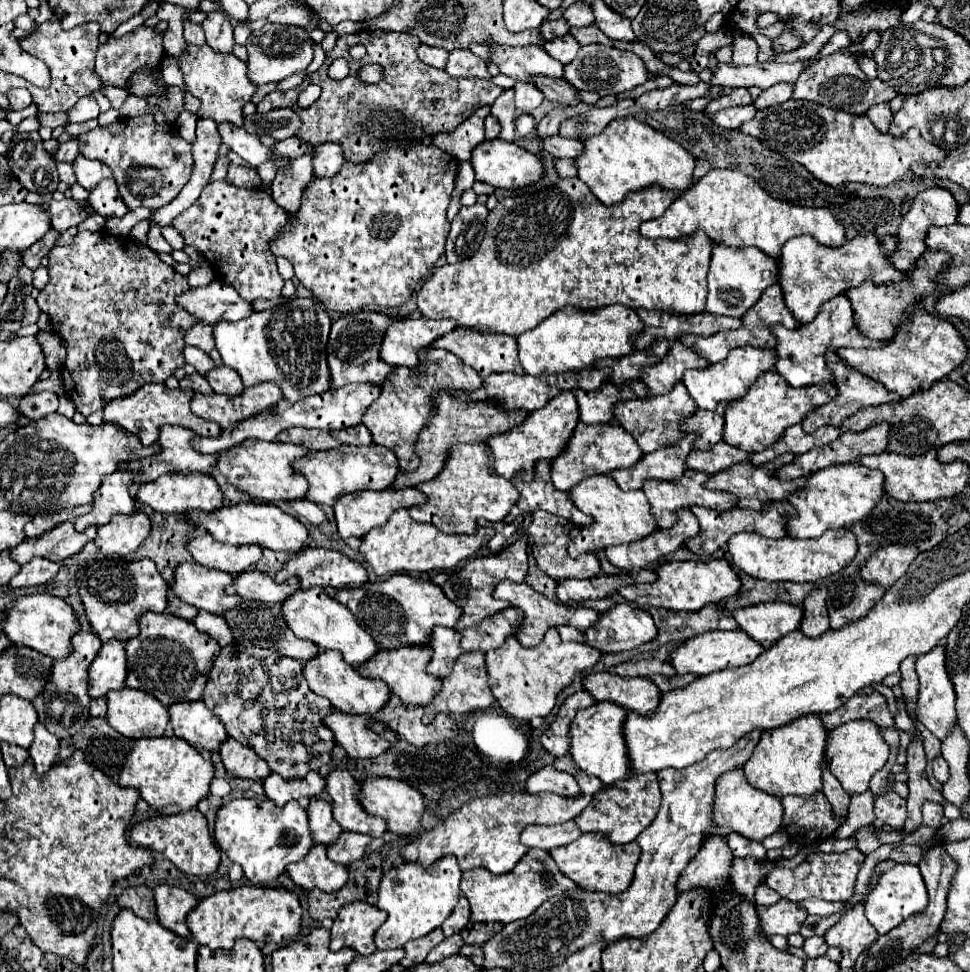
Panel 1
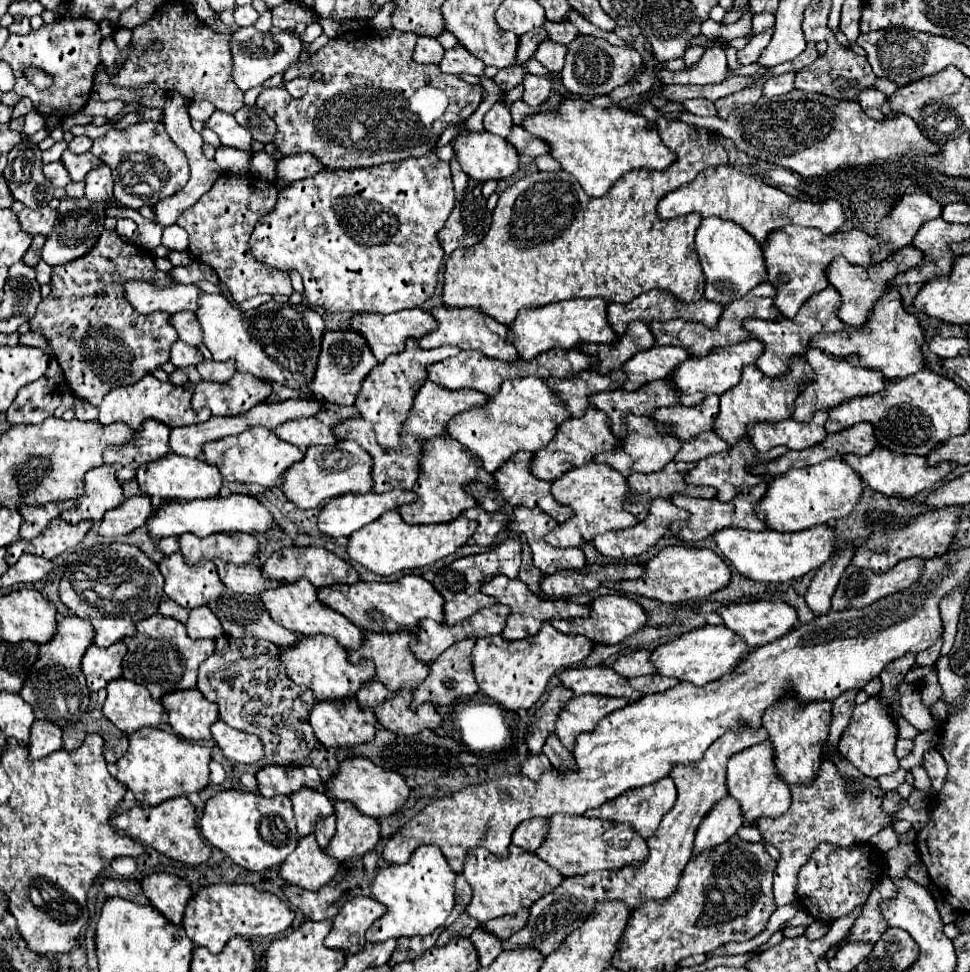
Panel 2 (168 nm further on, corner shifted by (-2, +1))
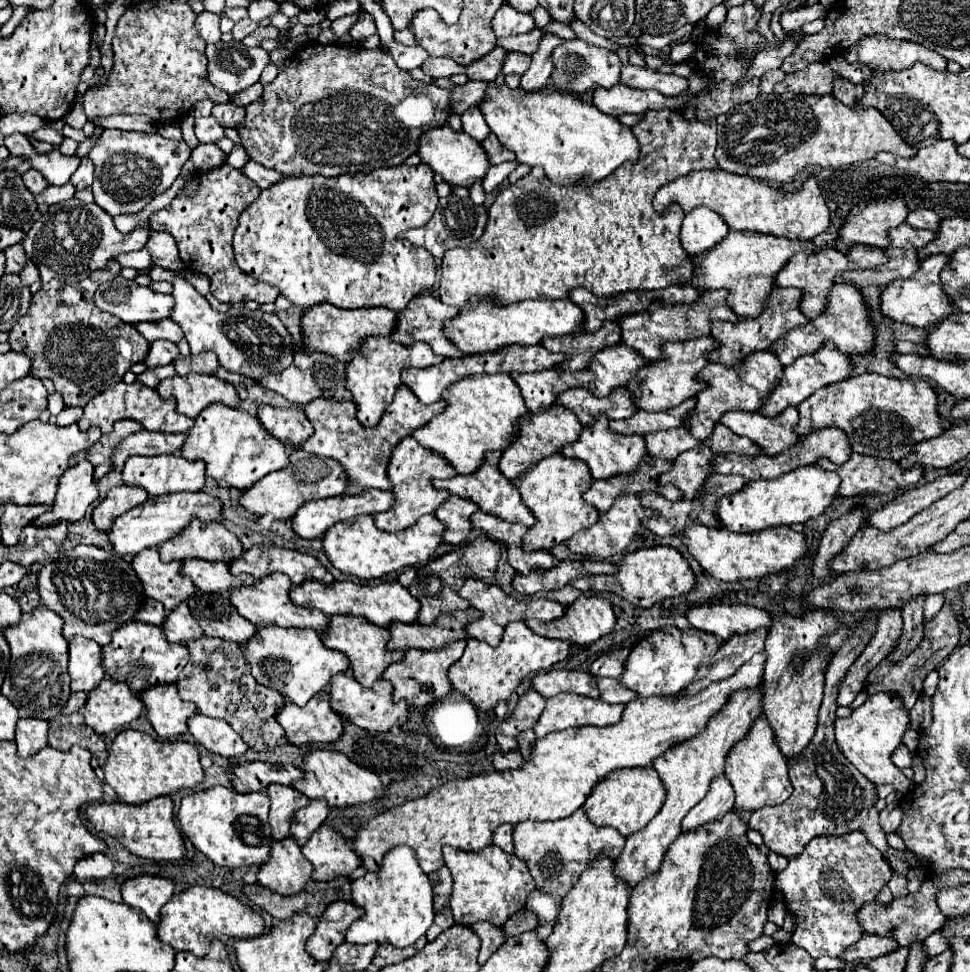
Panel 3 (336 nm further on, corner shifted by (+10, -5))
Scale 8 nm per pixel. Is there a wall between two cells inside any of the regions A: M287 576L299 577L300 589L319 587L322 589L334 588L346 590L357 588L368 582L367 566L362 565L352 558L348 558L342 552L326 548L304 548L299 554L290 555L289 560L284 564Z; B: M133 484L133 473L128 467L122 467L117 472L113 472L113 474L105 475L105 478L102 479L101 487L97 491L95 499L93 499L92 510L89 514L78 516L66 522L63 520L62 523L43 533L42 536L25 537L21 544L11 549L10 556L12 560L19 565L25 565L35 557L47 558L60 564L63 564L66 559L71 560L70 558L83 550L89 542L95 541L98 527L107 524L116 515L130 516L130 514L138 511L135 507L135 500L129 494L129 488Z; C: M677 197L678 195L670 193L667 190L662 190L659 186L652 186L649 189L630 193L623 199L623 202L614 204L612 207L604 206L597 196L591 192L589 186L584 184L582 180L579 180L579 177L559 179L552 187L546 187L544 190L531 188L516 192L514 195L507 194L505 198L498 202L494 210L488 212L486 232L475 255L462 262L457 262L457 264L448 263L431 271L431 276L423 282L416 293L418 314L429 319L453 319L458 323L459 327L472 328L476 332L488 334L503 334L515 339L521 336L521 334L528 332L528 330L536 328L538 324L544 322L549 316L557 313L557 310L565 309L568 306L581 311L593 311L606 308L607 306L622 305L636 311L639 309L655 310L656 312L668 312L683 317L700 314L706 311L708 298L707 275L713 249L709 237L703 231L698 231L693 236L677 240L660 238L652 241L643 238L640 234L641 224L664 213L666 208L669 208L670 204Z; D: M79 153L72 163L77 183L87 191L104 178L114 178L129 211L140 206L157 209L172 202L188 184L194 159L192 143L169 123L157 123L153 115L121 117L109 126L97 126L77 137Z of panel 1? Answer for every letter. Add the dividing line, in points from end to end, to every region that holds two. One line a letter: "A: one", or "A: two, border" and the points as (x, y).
A: one
B: two, border (73, 519), (74, 527), (78, 530), (85, 529), (92, 524), (97, 527)
C: one
D: two, border (80, 153), (104, 163), (114, 177)

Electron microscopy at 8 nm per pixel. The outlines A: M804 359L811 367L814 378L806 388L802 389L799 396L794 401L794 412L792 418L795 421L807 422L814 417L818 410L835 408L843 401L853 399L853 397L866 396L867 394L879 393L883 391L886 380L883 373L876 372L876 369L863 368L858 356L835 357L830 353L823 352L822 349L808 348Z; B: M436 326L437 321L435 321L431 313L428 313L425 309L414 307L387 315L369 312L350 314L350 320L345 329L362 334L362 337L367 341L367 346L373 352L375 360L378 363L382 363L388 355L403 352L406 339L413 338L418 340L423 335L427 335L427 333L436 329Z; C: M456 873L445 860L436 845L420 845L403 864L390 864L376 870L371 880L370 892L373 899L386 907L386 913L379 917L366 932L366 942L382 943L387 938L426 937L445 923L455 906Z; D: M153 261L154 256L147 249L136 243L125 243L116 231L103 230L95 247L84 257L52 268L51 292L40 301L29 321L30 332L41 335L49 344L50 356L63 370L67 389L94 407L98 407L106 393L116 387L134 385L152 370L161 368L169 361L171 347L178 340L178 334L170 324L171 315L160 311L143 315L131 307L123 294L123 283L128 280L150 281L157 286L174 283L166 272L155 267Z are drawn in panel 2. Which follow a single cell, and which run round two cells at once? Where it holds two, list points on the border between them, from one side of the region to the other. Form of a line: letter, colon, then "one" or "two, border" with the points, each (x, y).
A: one
B: one
C: one
D: one

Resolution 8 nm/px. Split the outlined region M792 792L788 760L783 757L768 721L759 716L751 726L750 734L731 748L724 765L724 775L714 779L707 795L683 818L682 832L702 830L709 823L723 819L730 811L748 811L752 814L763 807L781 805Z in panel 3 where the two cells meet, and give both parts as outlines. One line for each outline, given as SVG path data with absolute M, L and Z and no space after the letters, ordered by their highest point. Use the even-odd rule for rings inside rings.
M763 716L754 721L750 734L731 748L724 765L724 775L730 780L734 790L736 812L748 811L752 814L763 807L781 805L793 792L788 774L788 760L783 757L773 730Z
M725 775L715 778L710 789L682 820L682 832L702 830L709 823L719 821L730 811L734 811L735 795L730 780Z

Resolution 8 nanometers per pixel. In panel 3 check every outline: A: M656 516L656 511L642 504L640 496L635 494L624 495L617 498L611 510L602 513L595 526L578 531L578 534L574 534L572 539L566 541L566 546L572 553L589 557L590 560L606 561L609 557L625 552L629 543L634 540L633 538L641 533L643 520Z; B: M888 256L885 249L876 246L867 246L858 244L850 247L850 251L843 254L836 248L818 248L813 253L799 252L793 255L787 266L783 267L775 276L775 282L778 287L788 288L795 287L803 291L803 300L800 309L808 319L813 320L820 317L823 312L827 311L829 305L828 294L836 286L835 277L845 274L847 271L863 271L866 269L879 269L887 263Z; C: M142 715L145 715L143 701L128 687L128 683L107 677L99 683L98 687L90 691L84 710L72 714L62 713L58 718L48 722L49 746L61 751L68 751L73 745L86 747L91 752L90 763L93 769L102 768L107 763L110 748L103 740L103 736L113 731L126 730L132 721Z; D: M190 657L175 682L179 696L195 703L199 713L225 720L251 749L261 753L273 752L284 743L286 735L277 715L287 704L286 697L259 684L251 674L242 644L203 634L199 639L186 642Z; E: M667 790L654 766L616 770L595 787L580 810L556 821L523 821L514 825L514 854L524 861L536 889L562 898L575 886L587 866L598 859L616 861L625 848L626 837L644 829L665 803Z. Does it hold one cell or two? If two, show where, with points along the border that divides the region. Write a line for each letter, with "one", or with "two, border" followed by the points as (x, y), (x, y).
A: one
B: one
C: two, border (81, 711), (85, 722), (102, 736)
D: one
E: two, border (581, 808), (597, 825), (612, 826), (625, 838)

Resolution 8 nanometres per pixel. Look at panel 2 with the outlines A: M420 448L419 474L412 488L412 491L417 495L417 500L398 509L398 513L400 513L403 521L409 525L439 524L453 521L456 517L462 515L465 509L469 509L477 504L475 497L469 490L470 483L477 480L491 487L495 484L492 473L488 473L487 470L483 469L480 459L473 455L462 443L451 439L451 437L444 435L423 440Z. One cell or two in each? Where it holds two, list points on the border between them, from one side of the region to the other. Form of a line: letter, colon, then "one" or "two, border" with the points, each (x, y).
A: one

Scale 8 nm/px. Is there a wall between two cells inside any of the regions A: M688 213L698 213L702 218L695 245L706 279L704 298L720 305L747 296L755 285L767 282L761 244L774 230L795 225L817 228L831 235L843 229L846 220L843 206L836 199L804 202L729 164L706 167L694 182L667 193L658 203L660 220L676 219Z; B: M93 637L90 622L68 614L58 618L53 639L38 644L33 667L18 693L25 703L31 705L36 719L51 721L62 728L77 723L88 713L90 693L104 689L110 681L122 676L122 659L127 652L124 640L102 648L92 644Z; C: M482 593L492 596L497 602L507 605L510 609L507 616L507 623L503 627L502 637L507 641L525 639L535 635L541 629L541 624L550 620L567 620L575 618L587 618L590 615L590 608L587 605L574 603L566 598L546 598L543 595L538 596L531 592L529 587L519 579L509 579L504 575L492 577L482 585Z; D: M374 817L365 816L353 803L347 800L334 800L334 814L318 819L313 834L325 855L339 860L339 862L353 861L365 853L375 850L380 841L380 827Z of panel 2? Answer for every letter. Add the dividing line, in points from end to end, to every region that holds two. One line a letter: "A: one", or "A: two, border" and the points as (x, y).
A: two, border (702, 218), (714, 215), (724, 219), (731, 219), (744, 228), (760, 244)
B: two, border (92, 644), (84, 652), (80, 661), (80, 670), (85, 679), (86, 686), (91, 692)
C: one
D: two, border (334, 814), (334, 834), (324, 850)

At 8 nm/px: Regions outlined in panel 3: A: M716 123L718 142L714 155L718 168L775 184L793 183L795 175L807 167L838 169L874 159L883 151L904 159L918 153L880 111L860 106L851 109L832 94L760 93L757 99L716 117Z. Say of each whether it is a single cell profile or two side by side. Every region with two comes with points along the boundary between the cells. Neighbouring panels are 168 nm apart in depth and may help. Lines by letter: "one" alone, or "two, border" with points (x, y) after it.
A: one

